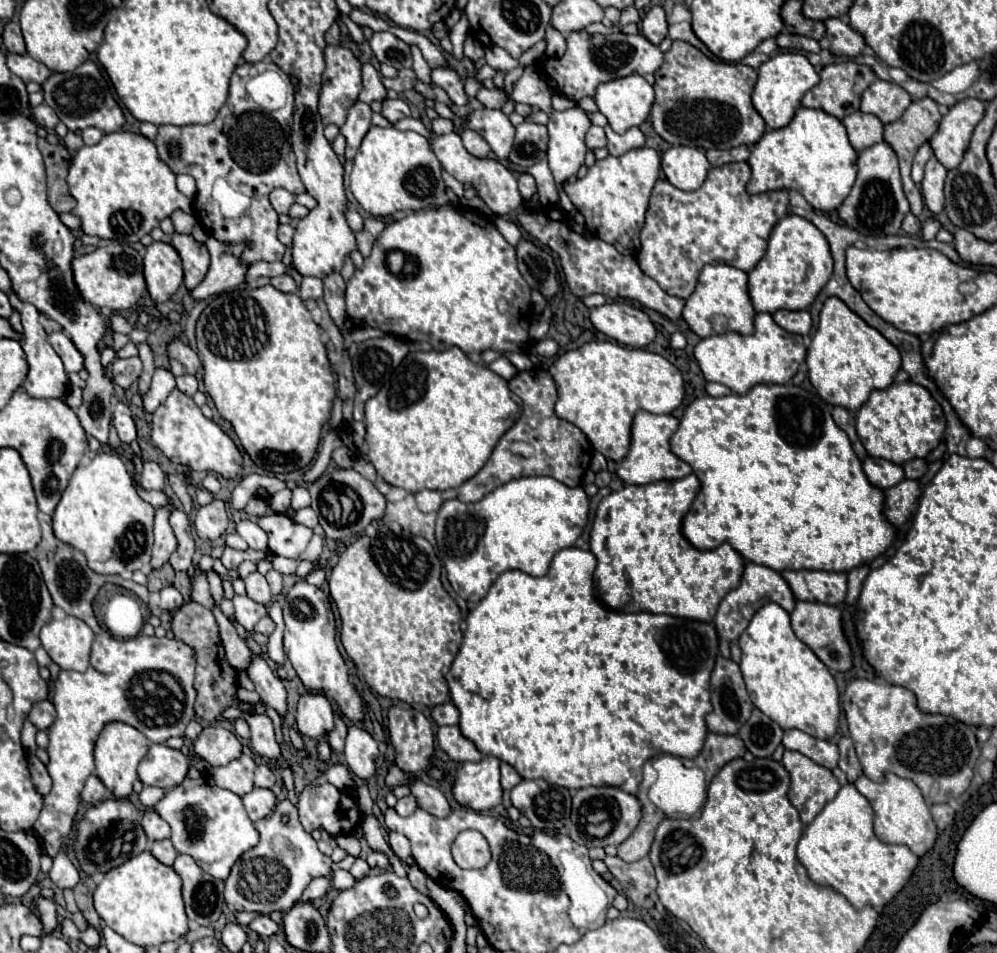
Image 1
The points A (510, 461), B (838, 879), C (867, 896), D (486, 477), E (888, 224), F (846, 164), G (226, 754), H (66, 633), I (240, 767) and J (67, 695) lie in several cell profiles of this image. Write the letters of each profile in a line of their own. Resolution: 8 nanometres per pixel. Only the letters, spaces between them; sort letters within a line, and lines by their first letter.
A D
B C
E
F
G
H
I
J

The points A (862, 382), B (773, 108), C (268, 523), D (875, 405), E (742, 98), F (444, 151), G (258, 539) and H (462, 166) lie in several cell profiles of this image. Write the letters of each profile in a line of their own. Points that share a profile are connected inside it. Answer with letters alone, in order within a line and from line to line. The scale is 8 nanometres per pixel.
A
B
C
D
E
F H
G

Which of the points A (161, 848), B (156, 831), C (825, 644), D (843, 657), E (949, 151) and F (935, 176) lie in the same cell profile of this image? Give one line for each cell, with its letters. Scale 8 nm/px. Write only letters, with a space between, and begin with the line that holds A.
A
B
C D
E
F

